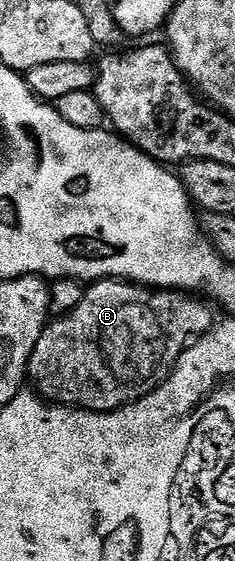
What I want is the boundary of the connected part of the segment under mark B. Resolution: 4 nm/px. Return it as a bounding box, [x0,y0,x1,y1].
[27,278,216,414]

